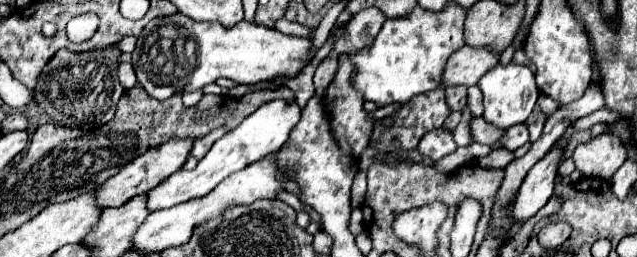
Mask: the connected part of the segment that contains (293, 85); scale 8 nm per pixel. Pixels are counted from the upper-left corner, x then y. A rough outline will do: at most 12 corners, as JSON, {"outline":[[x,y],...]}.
{"outline":[[330,35],[312,61],[294,78],[259,82],[248,92],[289,87],[303,109],[315,94],[314,73],[334,45]]}

